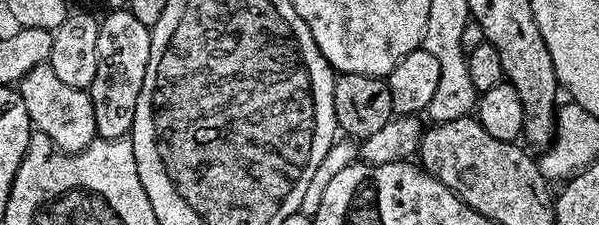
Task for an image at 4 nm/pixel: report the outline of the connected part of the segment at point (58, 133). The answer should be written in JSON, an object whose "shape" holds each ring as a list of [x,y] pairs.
{"shape":[[[42,63],[27,73],[16,90],[22,95],[31,124],[44,132],[57,150],[67,153],[82,151],[96,138],[96,113],[92,109],[89,90],[72,89],[72,85],[60,81],[60,77],[52,73],[49,63]]]}

